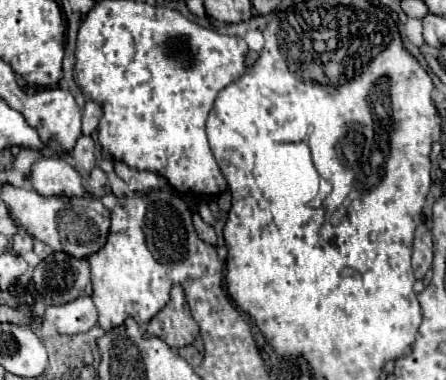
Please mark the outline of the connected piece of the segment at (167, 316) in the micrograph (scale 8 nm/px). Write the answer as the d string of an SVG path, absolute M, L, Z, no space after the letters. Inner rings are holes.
M179 285L171 289L171 305L165 305L147 325L143 337L161 337L171 349L191 345L199 335L199 325L191 317L185 293Z

